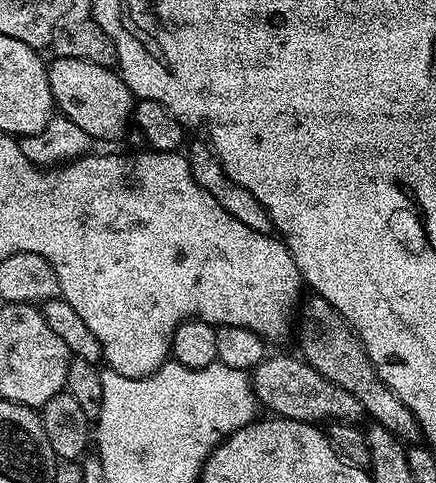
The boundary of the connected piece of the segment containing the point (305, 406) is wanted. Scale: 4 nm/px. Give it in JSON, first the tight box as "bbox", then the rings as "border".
{"bbox":[250,356,362,423],"border":[[[265,356],[264,360],[251,370],[250,376],[257,402],[263,408],[265,405],[269,414],[309,423],[356,423],[361,420],[359,417],[362,417],[362,410],[356,396],[350,391],[342,391],[338,383],[330,383],[330,379],[318,375],[318,371],[299,356]]]}

